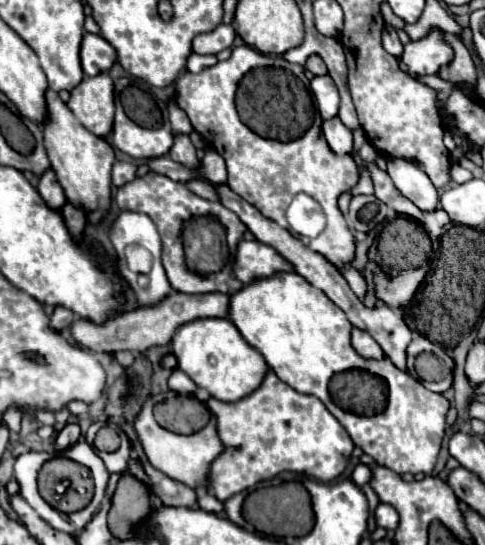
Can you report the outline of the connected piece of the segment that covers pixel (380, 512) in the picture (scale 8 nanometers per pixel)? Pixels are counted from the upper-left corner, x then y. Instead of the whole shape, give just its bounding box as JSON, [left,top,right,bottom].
[376,503,400,529]

